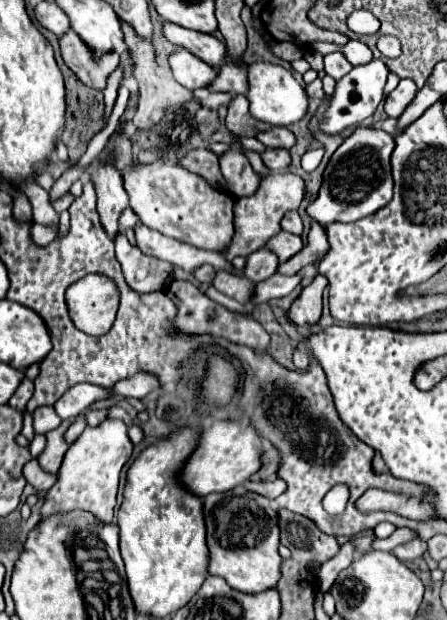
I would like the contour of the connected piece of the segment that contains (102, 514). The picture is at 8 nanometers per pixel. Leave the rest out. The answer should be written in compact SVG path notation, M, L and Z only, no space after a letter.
M105 420L99 426L87 426L83 434L65 452L63 464L59 468L59 480L49 490L41 516L51 516L57 512L85 510L93 512L101 522L113 520L113 508L117 502L119 476L123 466L133 454L133 442L127 436L127 426L121 420Z

